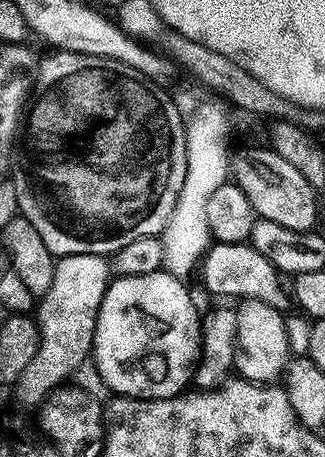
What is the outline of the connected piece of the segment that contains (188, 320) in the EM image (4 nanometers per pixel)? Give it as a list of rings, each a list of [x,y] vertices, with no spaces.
[[[161,271],[137,277],[116,277],[104,293],[94,335],[94,360],[102,379],[113,394],[125,397],[175,397],[189,388],[202,352],[201,314],[188,294],[185,282],[173,273]]]

